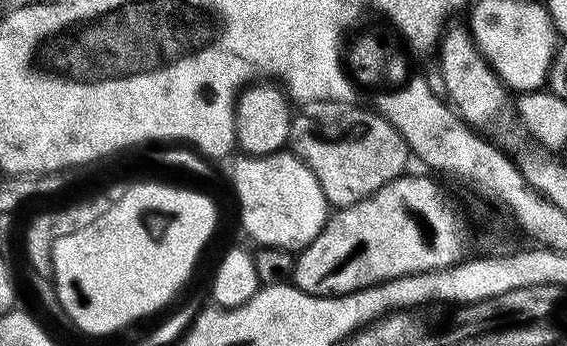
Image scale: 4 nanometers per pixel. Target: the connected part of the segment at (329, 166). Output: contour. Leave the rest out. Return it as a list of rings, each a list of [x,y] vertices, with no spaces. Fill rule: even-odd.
[[[314,100],[302,105],[291,118],[289,151],[309,166],[321,194],[335,210],[369,198],[408,171],[409,149],[403,135],[378,111],[357,105],[342,100]]]

